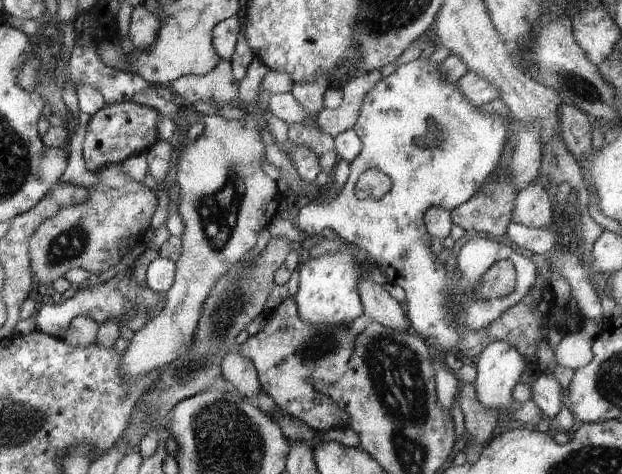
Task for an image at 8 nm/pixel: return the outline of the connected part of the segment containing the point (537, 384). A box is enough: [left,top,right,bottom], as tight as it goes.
[531,374,567,419]

